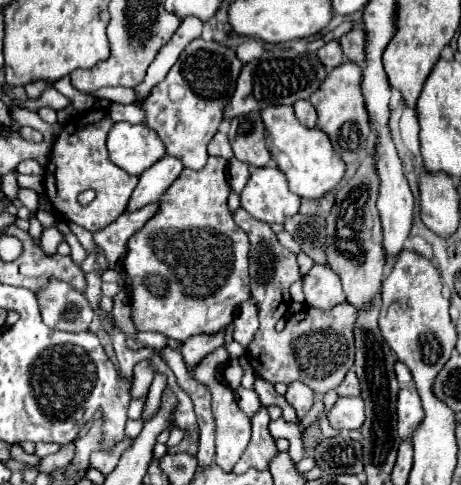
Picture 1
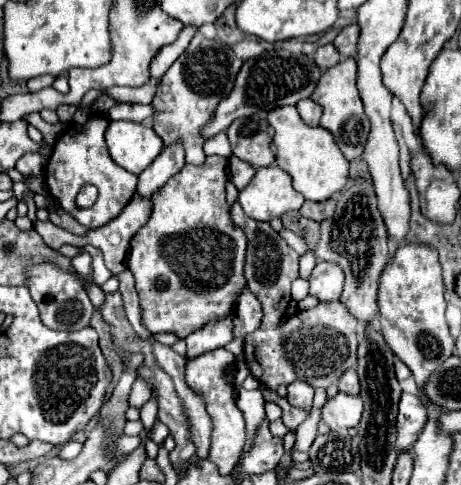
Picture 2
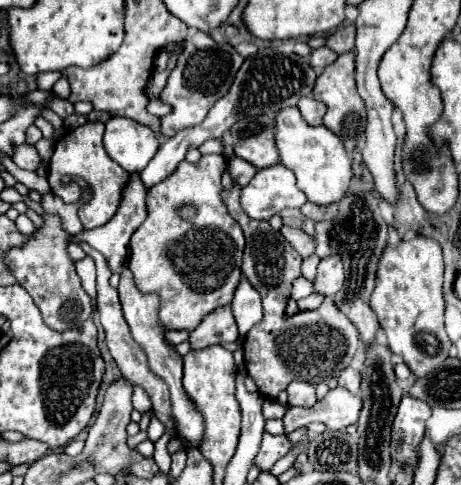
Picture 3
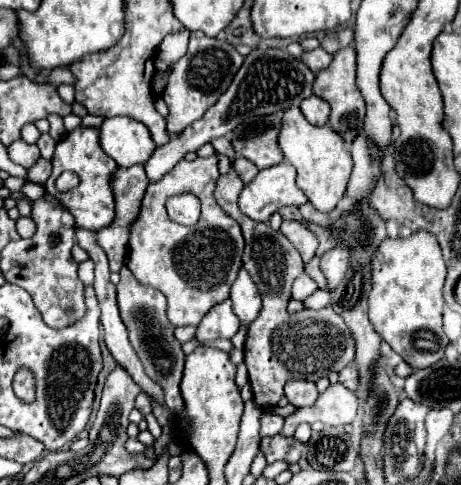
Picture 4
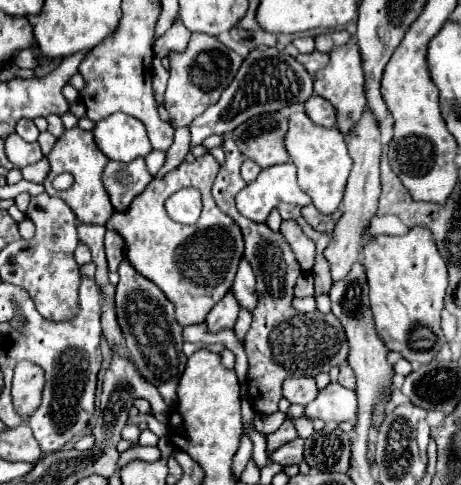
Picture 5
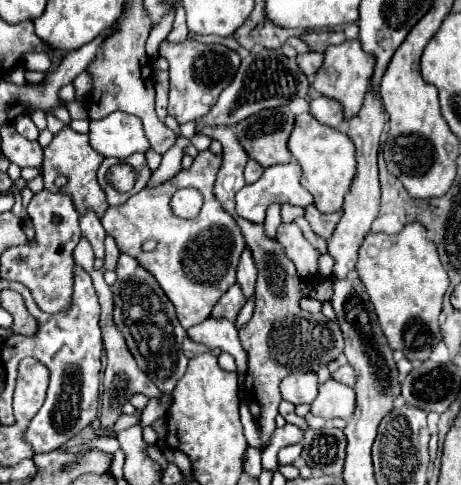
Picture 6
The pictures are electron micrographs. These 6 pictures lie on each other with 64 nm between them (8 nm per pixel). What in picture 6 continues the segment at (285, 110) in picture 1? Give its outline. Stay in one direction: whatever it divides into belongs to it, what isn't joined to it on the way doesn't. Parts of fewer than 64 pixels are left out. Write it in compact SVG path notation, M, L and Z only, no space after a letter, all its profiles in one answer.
M308 112L296 116L294 130L288 138L288 148L294 160L302 168L302 186L314 196L314 206L328 214L338 212L342 208L342 200L350 188L350 182L356 172L356 158L354 158L354 144L348 140L344 132L328 128L312 118Z

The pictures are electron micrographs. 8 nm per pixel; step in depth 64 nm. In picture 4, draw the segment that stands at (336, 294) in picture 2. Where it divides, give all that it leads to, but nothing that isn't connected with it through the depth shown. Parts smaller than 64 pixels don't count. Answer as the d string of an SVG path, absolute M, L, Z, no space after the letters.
M336 246L334 250L328 250L320 258L320 270L328 280L326 290L330 290L330 292L336 290L336 284L340 284L340 280L344 280L344 274L348 270L348 248Z

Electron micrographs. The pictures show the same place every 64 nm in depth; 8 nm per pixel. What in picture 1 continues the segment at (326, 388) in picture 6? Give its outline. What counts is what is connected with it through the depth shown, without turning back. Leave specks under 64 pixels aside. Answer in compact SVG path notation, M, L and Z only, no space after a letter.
M338 398L332 412L328 414L330 426L338 430L360 430L364 418L362 398Z

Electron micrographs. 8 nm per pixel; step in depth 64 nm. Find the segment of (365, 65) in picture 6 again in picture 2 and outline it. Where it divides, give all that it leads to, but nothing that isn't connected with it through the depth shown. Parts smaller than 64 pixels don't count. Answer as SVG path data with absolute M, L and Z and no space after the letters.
M346 58L322 74L322 78L312 94L312 100L316 104L320 104L324 110L320 126L324 126L334 136L338 148L342 150L342 154L348 162L362 156L362 150L364 150L364 144L366 144L366 138L370 132L370 124L364 114L364 106L362 106L362 100L360 100L360 94L356 88L356 78L358 78L358 64L354 58Z

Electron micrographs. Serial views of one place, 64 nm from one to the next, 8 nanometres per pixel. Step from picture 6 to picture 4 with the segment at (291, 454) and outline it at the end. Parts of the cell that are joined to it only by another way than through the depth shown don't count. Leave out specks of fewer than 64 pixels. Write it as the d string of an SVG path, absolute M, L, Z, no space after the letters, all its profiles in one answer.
M282 434L272 436L272 438L266 436L266 438L262 438L262 444L260 444L260 452L264 454L268 464L272 464L276 460L284 460L284 458L286 458L286 462L294 464L300 460L302 448L304 448L302 442L298 442L294 438L286 438Z

